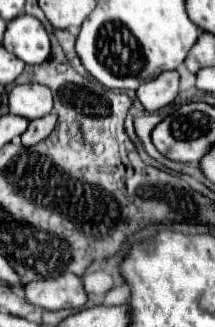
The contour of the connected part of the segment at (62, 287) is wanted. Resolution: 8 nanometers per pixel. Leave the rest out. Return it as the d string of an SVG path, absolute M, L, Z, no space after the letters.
M70 273L58 279L32 281L24 287L24 297L34 307L42 307L46 311L78 309L86 303L86 291L80 277L74 277Z

